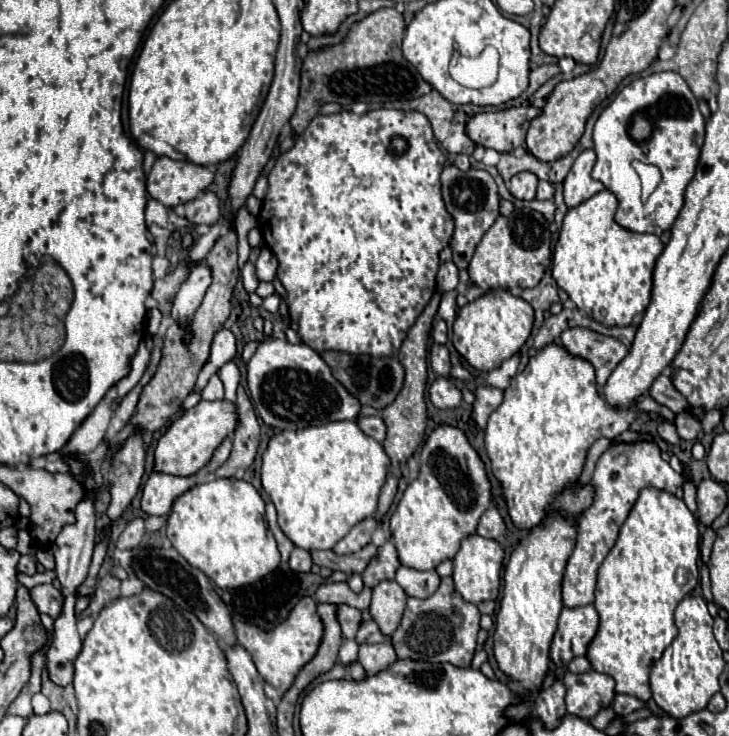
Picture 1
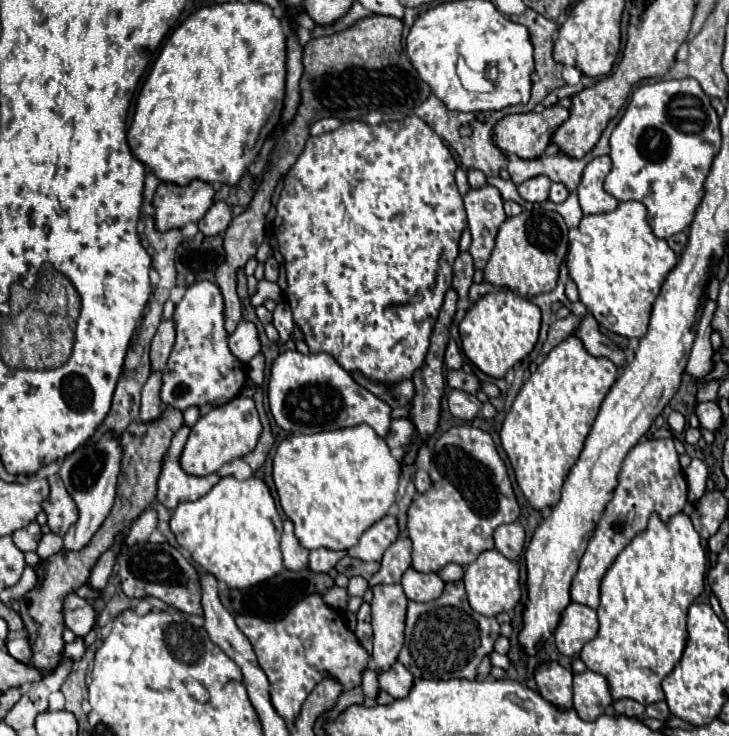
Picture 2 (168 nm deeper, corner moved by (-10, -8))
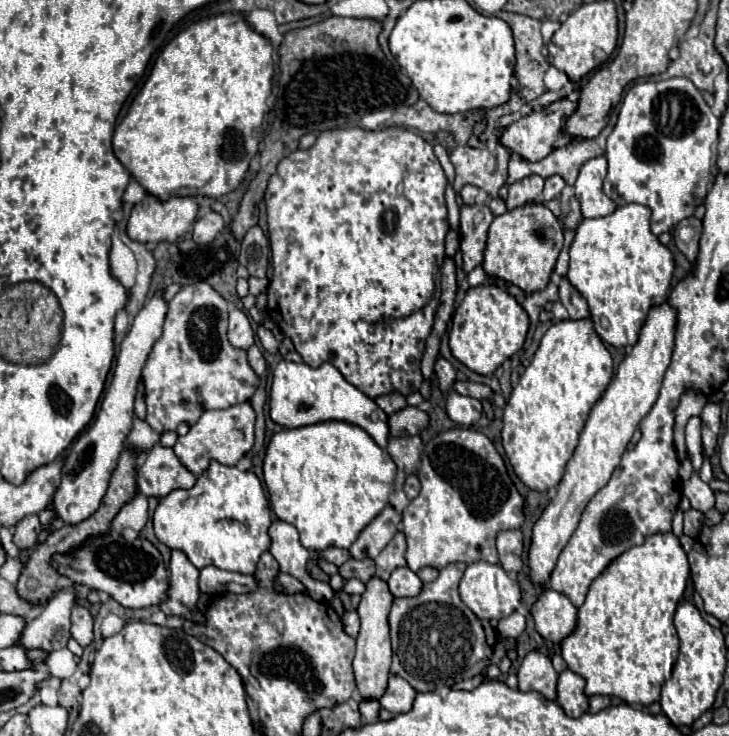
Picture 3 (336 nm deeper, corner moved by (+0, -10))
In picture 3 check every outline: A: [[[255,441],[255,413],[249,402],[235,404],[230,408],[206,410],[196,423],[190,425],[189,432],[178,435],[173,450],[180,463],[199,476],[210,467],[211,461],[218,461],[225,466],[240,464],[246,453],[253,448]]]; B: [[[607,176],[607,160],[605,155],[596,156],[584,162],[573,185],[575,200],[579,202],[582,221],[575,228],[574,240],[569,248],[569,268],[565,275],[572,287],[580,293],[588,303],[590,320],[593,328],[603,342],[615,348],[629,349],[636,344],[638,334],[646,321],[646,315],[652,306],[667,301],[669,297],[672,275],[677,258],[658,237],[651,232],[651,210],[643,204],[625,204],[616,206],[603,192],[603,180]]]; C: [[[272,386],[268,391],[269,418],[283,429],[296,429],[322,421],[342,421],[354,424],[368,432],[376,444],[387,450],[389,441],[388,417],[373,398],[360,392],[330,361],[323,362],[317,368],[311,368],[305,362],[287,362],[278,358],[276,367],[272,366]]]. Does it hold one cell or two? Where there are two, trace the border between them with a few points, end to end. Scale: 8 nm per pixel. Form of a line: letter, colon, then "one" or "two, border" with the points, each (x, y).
A: one
B: two, border (617, 207), (606, 215), (583, 218)
C: one

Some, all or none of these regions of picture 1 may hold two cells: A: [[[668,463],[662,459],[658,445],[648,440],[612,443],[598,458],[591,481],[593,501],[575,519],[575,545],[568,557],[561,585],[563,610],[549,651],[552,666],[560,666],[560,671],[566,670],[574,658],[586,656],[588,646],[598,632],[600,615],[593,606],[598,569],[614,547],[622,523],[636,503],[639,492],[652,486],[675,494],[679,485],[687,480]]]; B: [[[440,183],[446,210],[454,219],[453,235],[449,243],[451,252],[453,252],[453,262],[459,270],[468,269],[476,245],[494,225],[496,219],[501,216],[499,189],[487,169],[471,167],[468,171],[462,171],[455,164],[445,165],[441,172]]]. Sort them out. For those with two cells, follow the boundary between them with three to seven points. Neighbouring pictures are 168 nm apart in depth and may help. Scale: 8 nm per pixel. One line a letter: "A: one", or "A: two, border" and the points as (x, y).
A: two, border (592, 604), (577, 607), (563, 607)
B: one

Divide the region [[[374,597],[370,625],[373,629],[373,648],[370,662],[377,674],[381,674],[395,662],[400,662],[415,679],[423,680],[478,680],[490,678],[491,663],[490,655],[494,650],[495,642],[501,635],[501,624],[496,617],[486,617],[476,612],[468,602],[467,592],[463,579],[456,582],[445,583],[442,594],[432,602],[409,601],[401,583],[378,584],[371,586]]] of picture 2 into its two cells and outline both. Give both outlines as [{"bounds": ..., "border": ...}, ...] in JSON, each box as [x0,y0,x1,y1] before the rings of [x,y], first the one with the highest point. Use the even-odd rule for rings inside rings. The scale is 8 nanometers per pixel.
[{"bounds":[397,579,501,680],"border":[[[463,579],[445,583],[442,594],[432,602],[408,601],[405,617],[405,641],[397,662],[403,664],[415,679],[423,680],[478,680],[490,678],[490,655],[501,635],[501,624],[496,617],[486,617],[476,612],[468,602]]]},{"bounds":[370,583,408,674],"border":[[[401,583],[378,584],[371,586],[374,597],[370,606],[372,607],[370,625],[373,629],[373,648],[370,662],[377,674],[381,674],[397,662],[399,652],[405,641],[405,617],[408,605],[408,597],[404,594]]]}]

